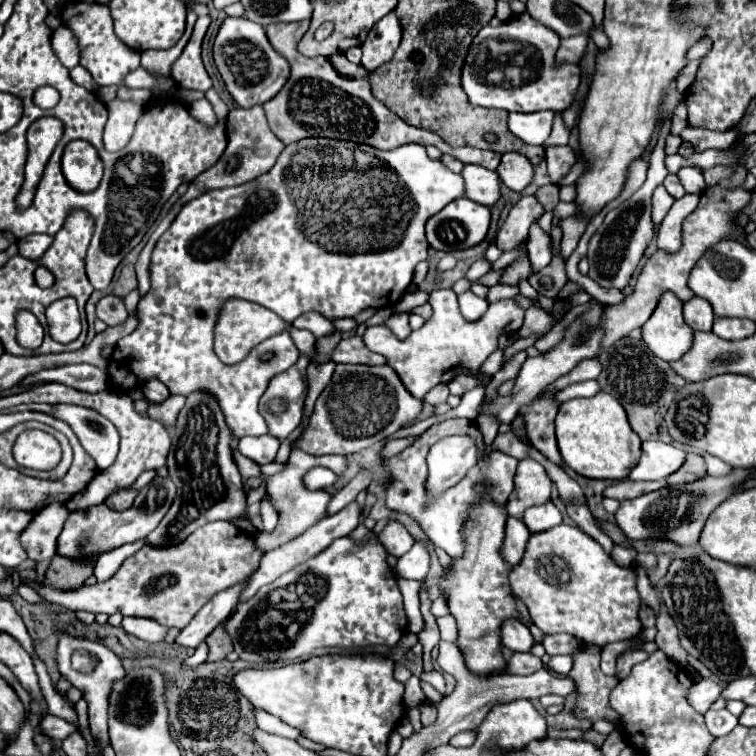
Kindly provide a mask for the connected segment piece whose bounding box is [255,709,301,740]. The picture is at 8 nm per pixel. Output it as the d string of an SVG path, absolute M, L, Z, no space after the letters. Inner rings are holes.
M255 710L255 720L260 729L271 734L292 740L296 740L301 735L298 729L290 727L277 717L265 712L264 710Z

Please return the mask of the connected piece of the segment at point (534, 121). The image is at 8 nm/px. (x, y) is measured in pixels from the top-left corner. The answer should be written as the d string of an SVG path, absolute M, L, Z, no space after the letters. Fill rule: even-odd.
M511 112L507 118L507 128L525 144L541 146L551 132L553 112L535 112L535 114L515 114Z

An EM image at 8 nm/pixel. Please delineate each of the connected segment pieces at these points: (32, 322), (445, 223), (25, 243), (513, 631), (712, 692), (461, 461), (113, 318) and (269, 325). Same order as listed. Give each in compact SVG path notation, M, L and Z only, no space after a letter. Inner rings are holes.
M21 312L17 320L17 340L25 348L35 350L41 344L41 326L31 312Z
M469 198L447 204L427 220L427 240L435 250L457 252L477 246L489 230L489 208Z
M31 234L31 236L23 238L23 240L19 240L17 244L19 244L19 254L23 258L39 260L39 256L43 256L43 252L47 252L47 248L53 244L53 236Z
M507 618L501 624L501 640L513 652L529 652L533 646L533 636L525 624L515 618Z
M705 678L705 680L699 680L695 682L695 686L691 686L687 690L687 702L693 706L695 712L699 714L705 714L709 710L709 706L719 698L723 690L723 684L711 680L711 678Z
M447 436L427 456L427 496L441 496L477 464L477 442L471 436Z
M103 296L97 302L97 318L101 318L107 326L119 326L127 320L127 310L123 300L117 296Z
M229 298L229 300L223 302L223 306L221 306L221 310L219 310L217 324L215 324L215 354L217 354L217 356L221 358L221 362L225 362L225 364L241 362L255 344L259 344L259 342L263 342L263 340L267 340L267 338L271 338L271 336L275 336L275 334L281 334L283 330L289 331L291 338L295 340L295 344L297 344L297 348L299 348L301 354L307 354L316 342L316 338L311 332L297 329L293 325L287 326L287 324L277 316L275 312L271 312L269 308L265 308L265 306L261 306L261 304L255 304L255 302L241 300L241 298L233 298L233 300Z

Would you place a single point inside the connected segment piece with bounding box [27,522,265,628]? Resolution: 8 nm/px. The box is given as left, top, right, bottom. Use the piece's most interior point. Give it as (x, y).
(173, 584)

